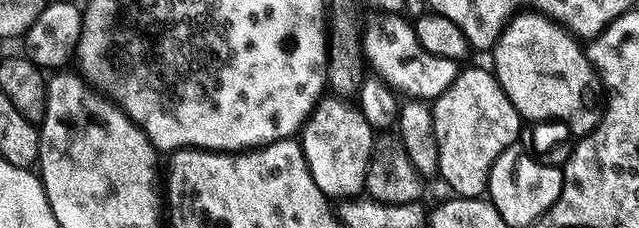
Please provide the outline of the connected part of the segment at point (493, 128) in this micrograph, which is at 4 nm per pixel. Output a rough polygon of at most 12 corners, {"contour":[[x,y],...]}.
{"contour":[[485,67],[463,68],[431,104],[439,178],[487,192],[519,140],[510,97]]}

